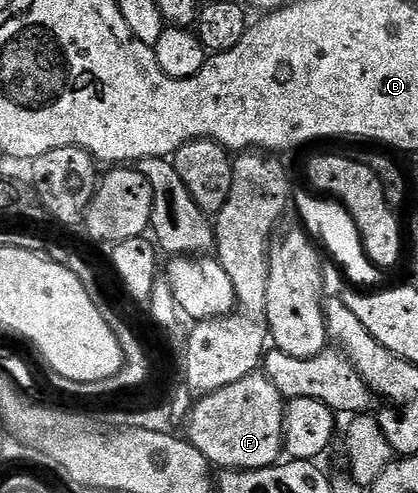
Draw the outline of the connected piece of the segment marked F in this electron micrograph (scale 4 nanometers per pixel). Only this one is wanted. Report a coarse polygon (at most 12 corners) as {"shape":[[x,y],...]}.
{"shape":[[265,372],[193,402],[188,440],[219,470],[283,456]]}

